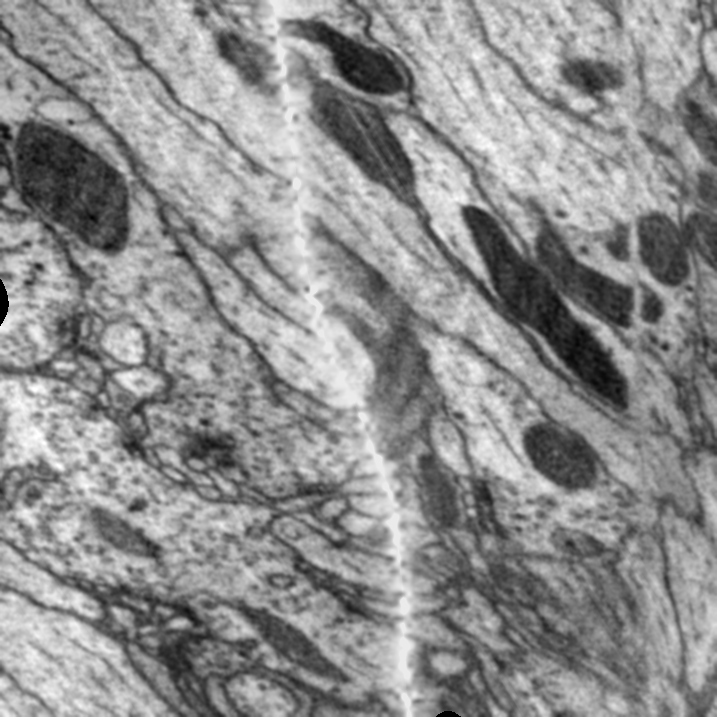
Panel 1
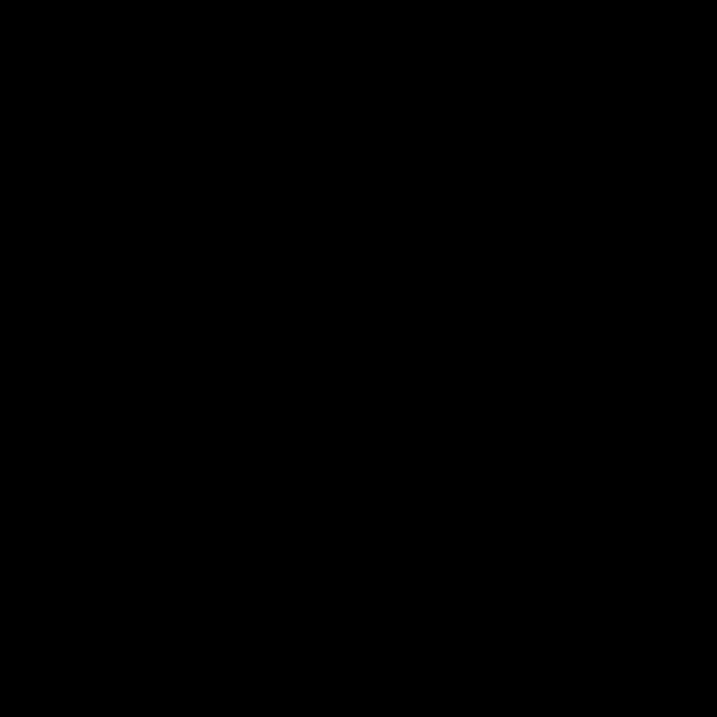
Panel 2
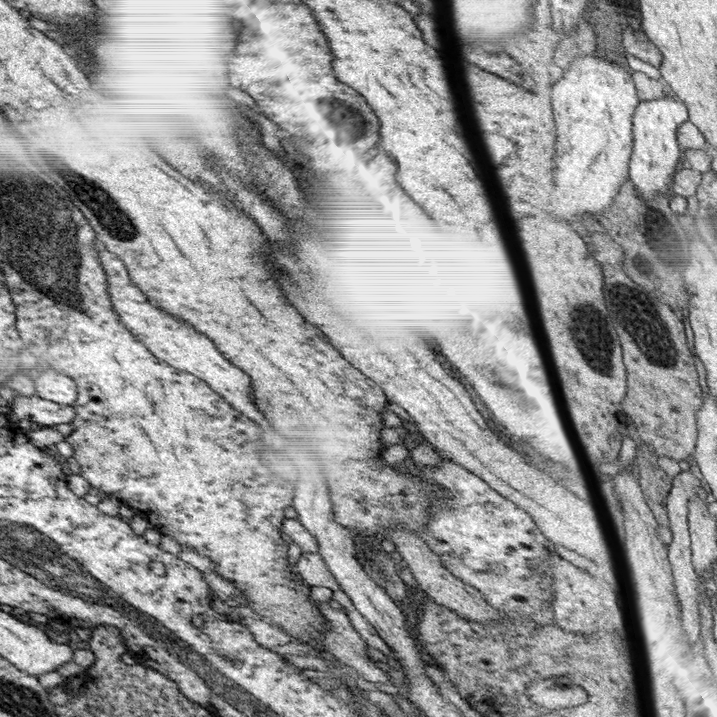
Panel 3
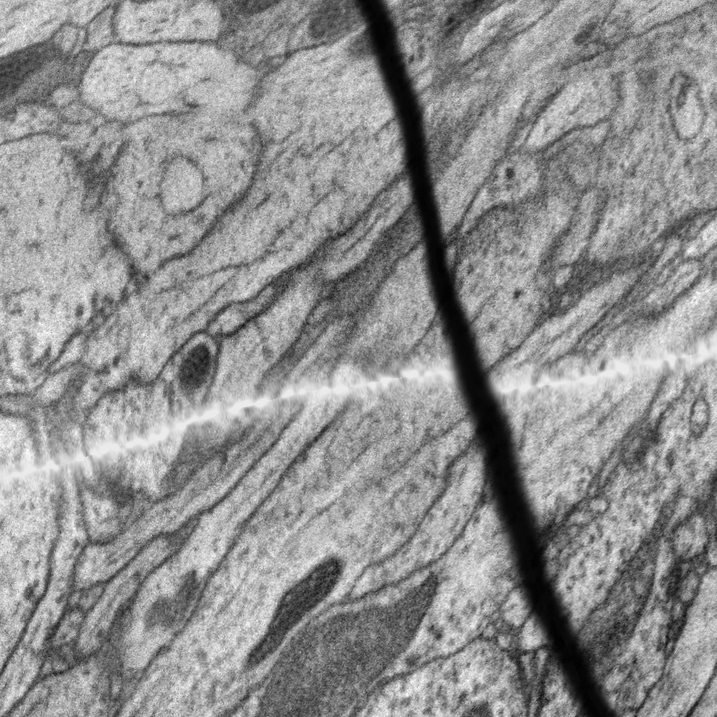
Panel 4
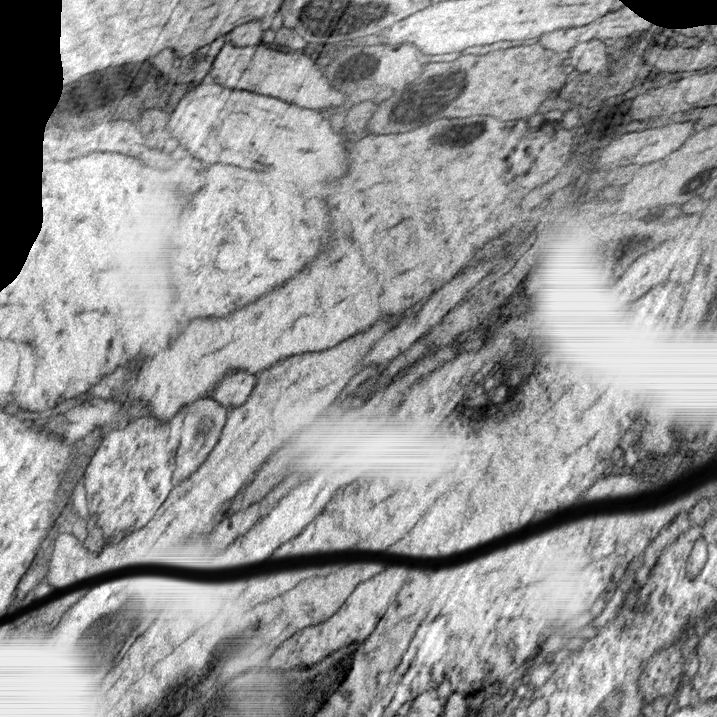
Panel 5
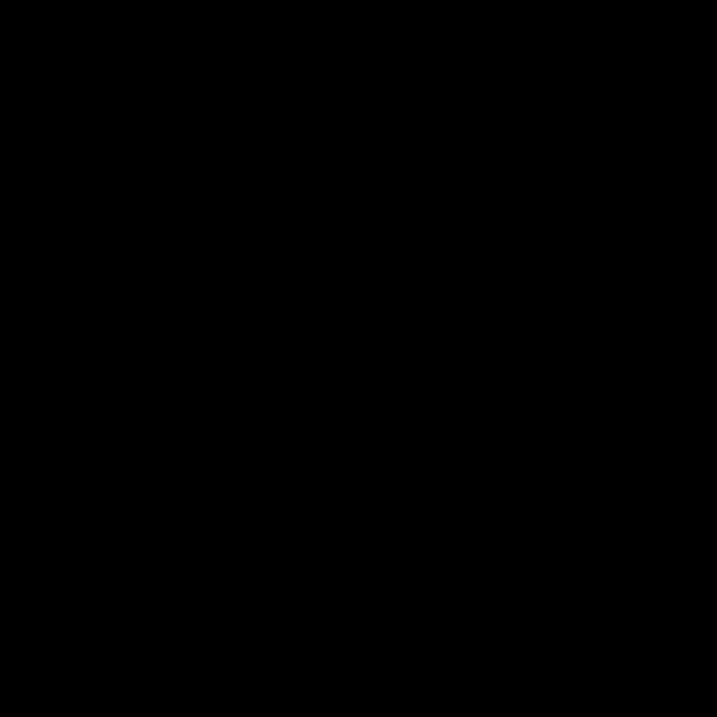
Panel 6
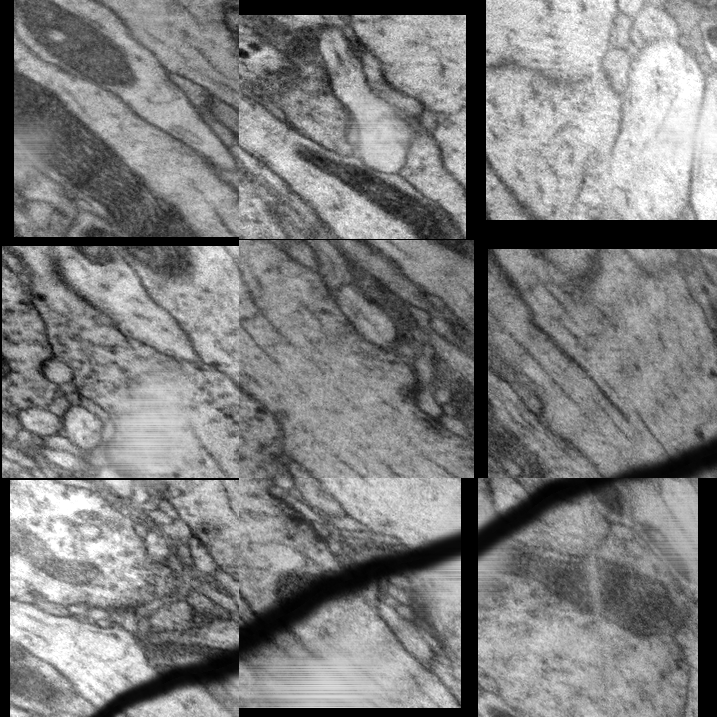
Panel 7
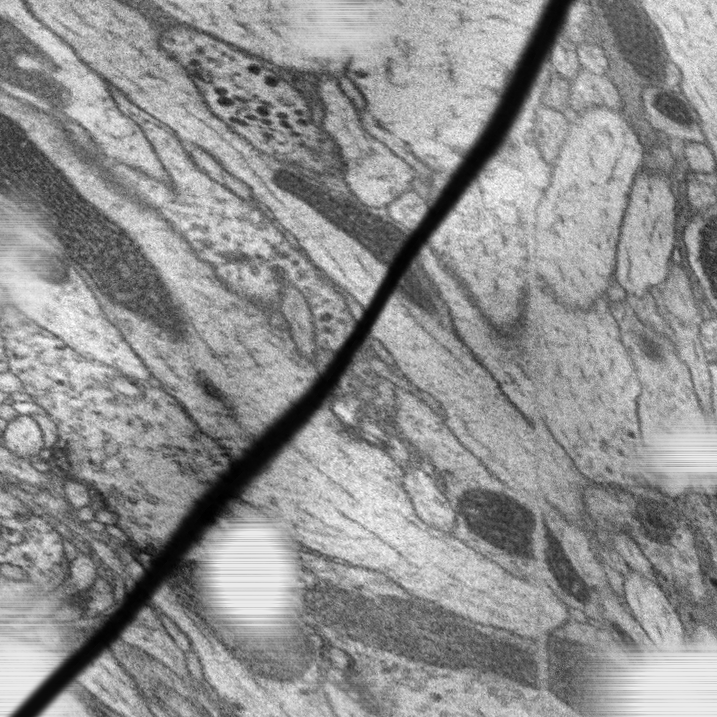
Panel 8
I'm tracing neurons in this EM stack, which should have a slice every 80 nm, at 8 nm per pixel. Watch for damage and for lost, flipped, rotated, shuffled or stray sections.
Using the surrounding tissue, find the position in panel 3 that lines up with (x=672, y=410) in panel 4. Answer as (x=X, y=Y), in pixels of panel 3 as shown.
(x=239, y=635)

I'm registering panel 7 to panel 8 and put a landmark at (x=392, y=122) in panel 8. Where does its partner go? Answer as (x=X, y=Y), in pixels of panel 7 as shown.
(x=397, y=82)

